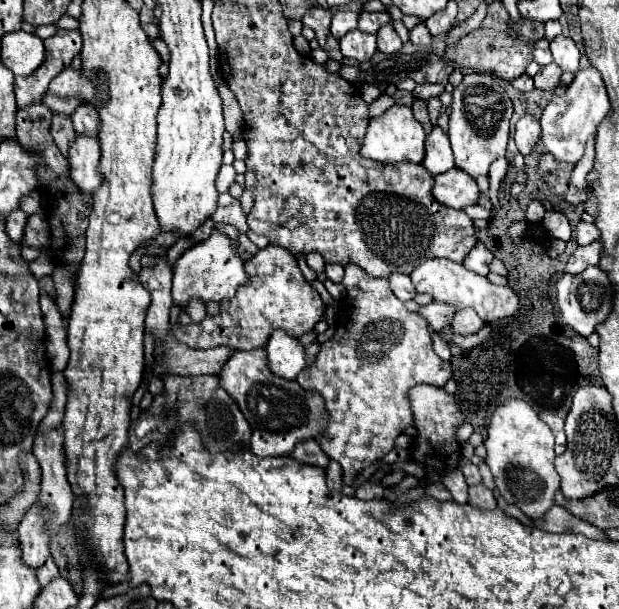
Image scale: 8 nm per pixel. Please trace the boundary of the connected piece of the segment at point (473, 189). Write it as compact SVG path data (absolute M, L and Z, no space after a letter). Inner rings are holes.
M452 168L444 174L434 176L434 198L448 208L474 206L480 200L480 190L476 180L460 168Z

